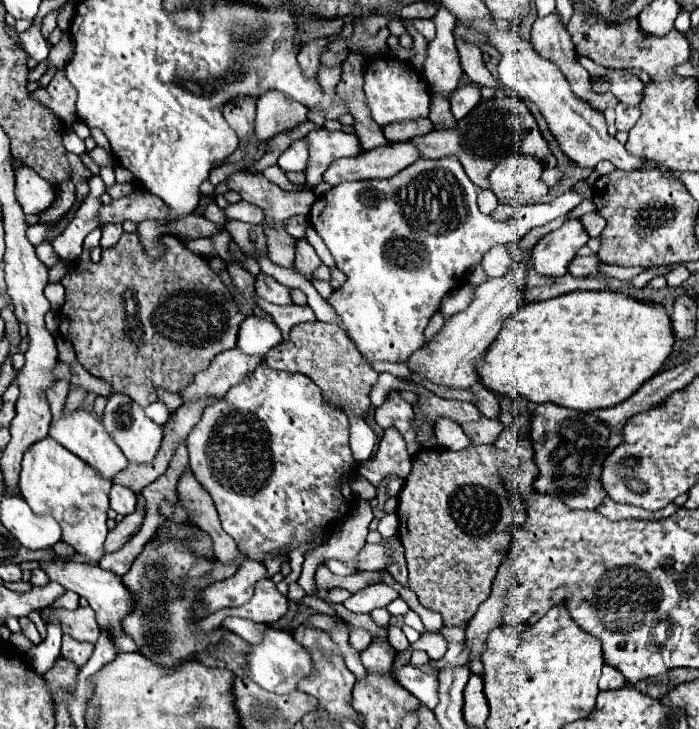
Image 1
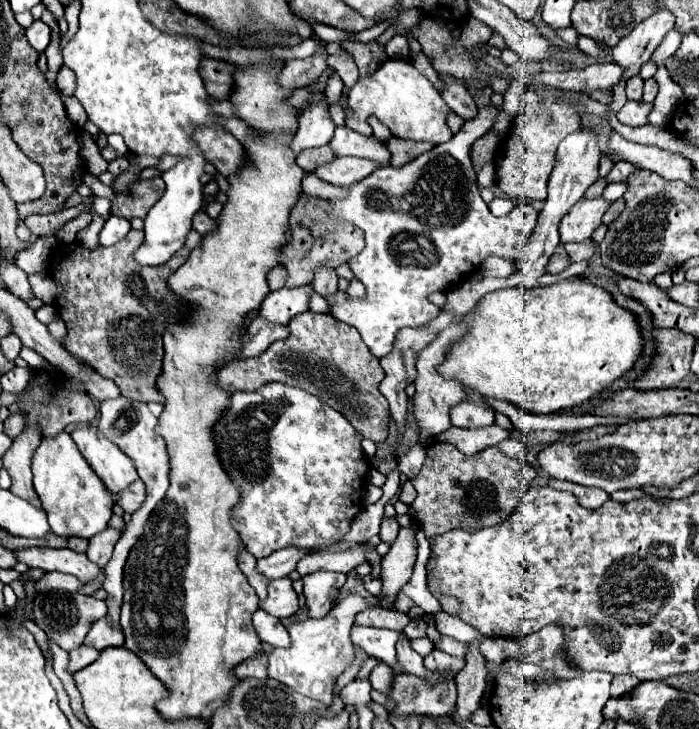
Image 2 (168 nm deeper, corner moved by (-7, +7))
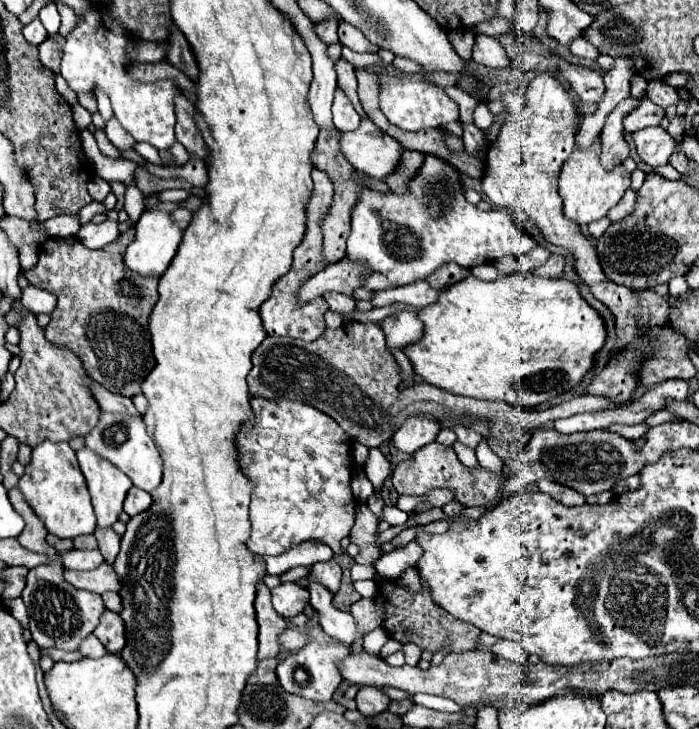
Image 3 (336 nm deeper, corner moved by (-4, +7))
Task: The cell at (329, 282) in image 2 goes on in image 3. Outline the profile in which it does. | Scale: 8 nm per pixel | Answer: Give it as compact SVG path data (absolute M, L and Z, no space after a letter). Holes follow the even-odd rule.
M325 292L325 302L329 304L331 310L335 312L343 312L345 316L355 308L355 300L351 296L345 296L345 294L339 294L339 292Z

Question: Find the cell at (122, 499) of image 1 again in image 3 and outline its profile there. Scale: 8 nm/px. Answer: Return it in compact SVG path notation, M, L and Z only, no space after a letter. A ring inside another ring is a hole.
M133 486L133 488L127 492L123 510L125 510L129 516L135 516L135 514L147 510L149 504L151 504L151 496L149 496L145 490L139 490L139 488Z

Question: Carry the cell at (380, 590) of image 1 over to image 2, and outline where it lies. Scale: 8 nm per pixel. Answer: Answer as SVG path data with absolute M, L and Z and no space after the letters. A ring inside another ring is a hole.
M358 594L346 596L342 602L338 602L328 616L320 620L304 620L288 626L292 646L290 648L276 648L268 660L268 674L274 680L280 680L282 684L290 686L292 690L300 692L302 696L320 700L322 704L332 704L332 690L336 684L336 678L354 662L354 644L350 642L350 628L354 624L354 616L362 610L366 610L370 602Z

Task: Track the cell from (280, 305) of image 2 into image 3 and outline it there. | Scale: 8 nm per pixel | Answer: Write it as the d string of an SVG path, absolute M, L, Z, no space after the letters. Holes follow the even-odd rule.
M341 260L337 264L327 266L325 270L317 272L311 276L301 288L299 288L299 300L301 302L311 302L319 296L323 296L329 290L341 292L341 294L351 294L355 288L361 286L361 278L367 274L365 268L359 264L351 264L349 260Z

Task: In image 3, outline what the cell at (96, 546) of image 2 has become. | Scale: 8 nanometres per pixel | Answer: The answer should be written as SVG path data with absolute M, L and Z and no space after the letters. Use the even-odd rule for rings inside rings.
M99 548L95 550L71 550L61 554L65 568L69 570L93 570L105 562Z

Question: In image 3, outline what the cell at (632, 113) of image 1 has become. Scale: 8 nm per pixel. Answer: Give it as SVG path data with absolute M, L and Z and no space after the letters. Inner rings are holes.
M647 96L639 100L637 108L633 112L629 112L629 116L625 116L623 120L623 126L627 132L637 132L641 128L647 128L647 126L659 126L661 118L663 118L665 110L657 104L653 104Z

